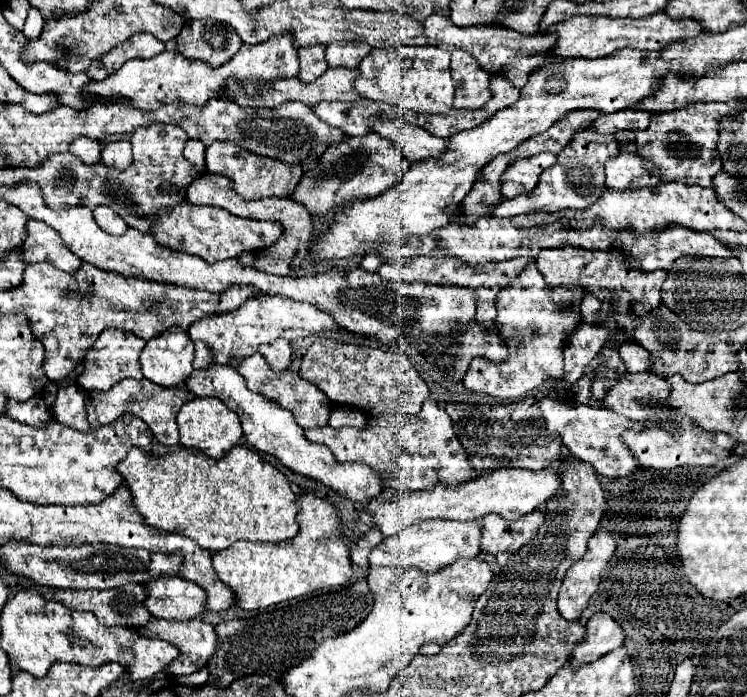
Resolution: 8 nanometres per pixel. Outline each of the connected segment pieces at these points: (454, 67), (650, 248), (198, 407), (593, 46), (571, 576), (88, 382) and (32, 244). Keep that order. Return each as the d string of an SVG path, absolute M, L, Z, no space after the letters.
M463 50L451 52L451 76L455 82L453 108L481 108L491 98L489 74Z
M671 224L667 226L667 230L661 230L659 236L639 236L639 238L631 238L631 234L619 234L619 242L615 242L617 250L625 252L629 266L633 266L633 270L643 270L643 272L653 272L653 270L669 270L671 264L683 256L719 256L719 258L731 258L731 250L723 248L711 234L705 232L695 232L689 228L683 228L679 224Z
M195 398L185 402L177 414L177 426L179 426L181 446L199 450L213 460L223 458L227 450L233 448L243 436L239 416L233 410L229 410L223 402L219 402L219 398Z
M651 14L647 18L607 18L607 16L573 16L567 22L551 26L547 34L557 34L555 54L561 58L605 58L625 46L637 50L663 50L663 46L681 38L699 36L703 30L695 20L671 20L667 14Z
M597 532L587 546L585 556L575 562L561 584L557 608L565 620L579 620L587 602L597 592L601 572L615 552L615 538L609 532Z
M103 330L101 338L97 338L97 342L91 346L91 350L85 354L85 370L83 374L77 378L77 384L85 390L109 390L111 386L115 386L117 382L125 380L125 378L133 378L133 380L141 380L141 364L139 364L139 354L143 350L145 342L141 338L137 338L131 332L125 330Z
M37 220L27 222L27 240L23 244L23 258L27 264L49 262L65 272L75 272L81 266L81 258L77 258L63 244L59 234L55 234L55 230Z

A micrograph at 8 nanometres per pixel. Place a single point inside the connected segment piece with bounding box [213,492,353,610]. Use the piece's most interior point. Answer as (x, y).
(259, 574)

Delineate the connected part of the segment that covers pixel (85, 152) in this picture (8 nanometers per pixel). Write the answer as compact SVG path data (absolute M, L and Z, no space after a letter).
M77 138L73 144L71 144L71 152L77 154L83 162L87 164L95 164L101 160L101 148L99 148L99 142L95 140L89 140L89 138Z

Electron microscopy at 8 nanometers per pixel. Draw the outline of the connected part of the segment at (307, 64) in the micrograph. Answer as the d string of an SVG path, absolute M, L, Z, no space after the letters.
M321 44L301 48L297 52L297 58L299 58L299 78L303 82L317 80L329 68L325 62L325 46Z

